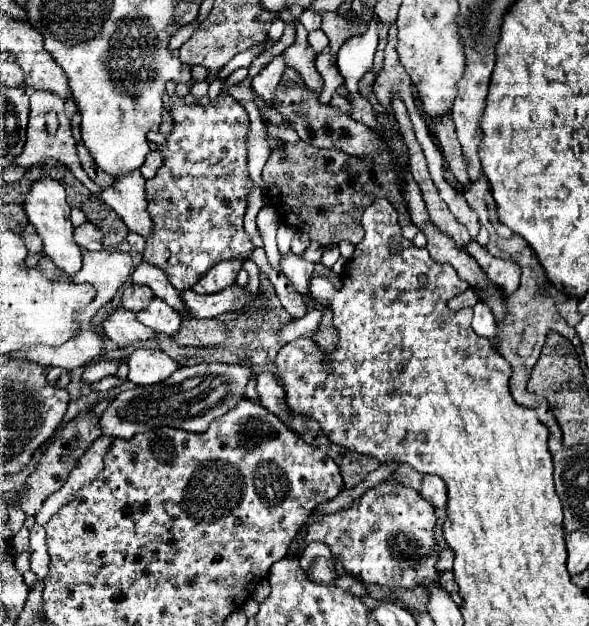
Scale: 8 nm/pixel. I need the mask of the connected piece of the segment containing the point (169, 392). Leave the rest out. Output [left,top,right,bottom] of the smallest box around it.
[99,363,253,439]

